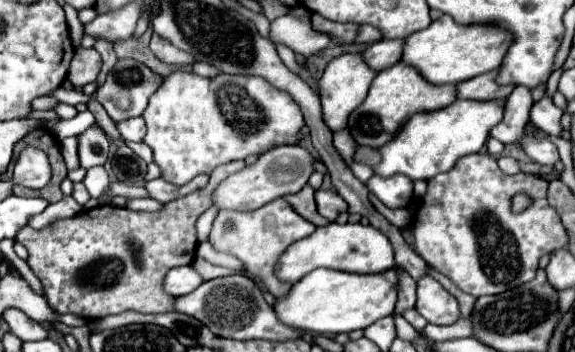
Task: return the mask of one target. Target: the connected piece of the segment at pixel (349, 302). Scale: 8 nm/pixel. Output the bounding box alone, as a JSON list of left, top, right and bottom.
[274,267,396,335]

